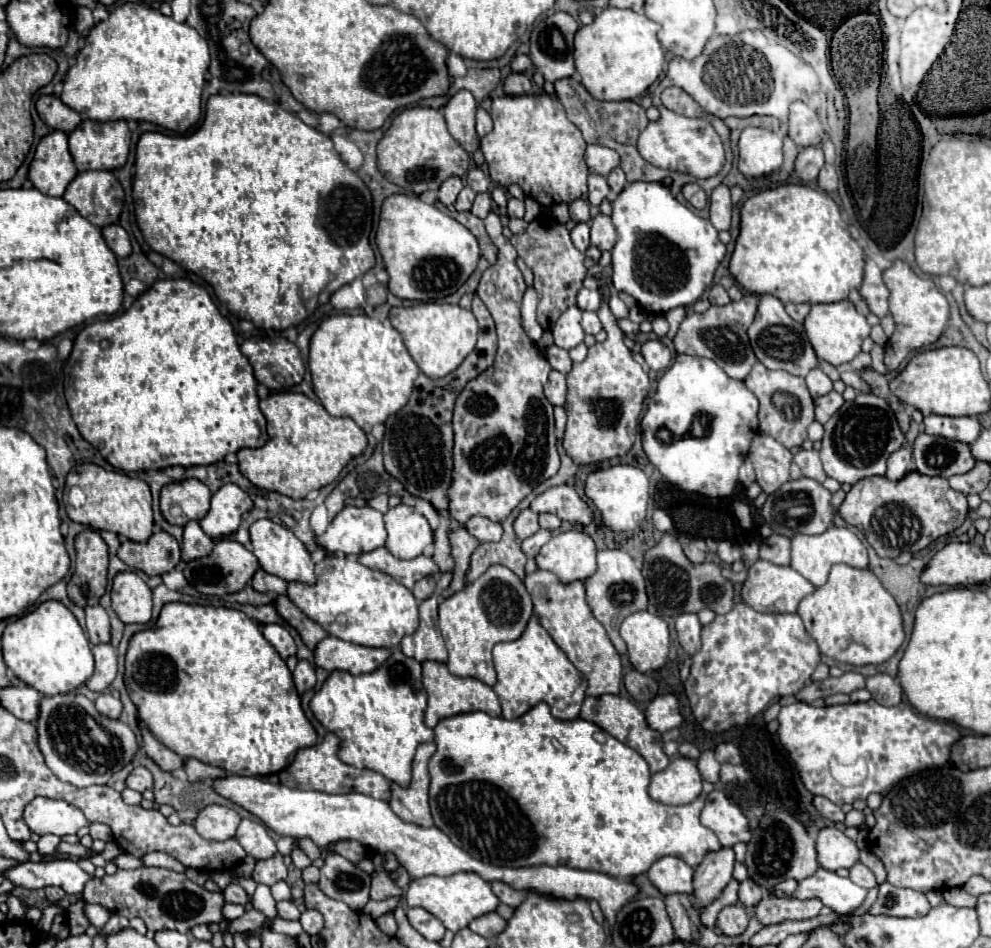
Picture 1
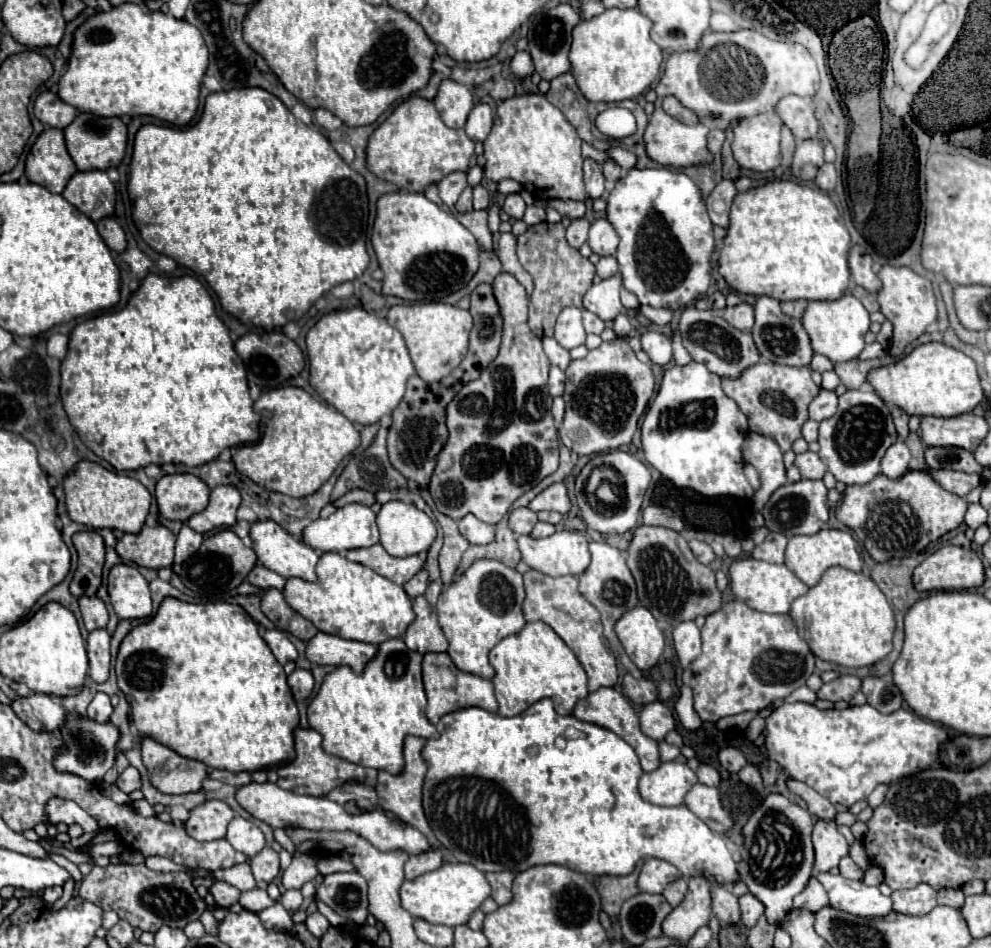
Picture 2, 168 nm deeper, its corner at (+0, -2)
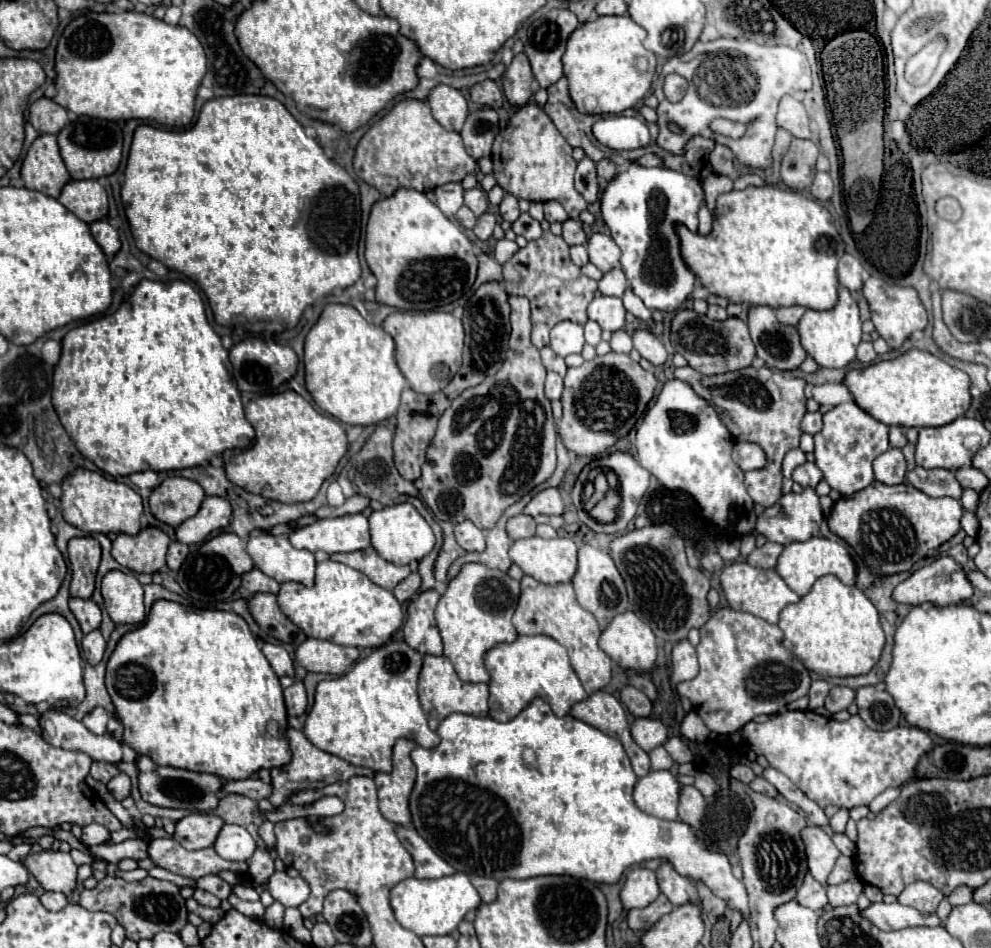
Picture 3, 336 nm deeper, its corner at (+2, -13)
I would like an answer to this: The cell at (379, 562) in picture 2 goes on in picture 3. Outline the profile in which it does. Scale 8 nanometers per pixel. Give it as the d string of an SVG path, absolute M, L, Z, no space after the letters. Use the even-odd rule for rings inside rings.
M367 547L361 551L351 551L351 553L333 553L331 561L345 563L345 565L365 573L373 583L377 583L379 587L385 587L385 589L393 589L401 579L405 579L405 575L411 573L407 565L393 565L393 563L385 561L383 557L379 557L373 547Z

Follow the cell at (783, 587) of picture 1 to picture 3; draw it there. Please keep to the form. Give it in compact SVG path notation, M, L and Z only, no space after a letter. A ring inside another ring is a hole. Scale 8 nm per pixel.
M735 561L721 571L721 587L723 587L723 595L731 609L751 613L751 615L761 617L769 623L777 623L779 613L785 605L799 601L799 595L787 587L787 583L777 575L777 571L757 569L745 561L739 561L739 563Z

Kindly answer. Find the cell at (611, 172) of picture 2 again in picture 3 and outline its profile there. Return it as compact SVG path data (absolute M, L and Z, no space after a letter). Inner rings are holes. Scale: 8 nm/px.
M601 159L601 161L597 163L597 175L599 175L601 179L605 179L605 181L613 179L613 175L617 175L615 163L609 161L609 159Z

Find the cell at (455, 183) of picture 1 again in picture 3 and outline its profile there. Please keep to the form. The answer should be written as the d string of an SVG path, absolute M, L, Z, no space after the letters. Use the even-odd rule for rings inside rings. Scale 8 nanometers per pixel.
M447 183L447 185L441 185L437 187L435 191L435 201L437 201L437 207L447 215L447 217L453 217L457 213L457 209L463 205L463 187L461 183Z

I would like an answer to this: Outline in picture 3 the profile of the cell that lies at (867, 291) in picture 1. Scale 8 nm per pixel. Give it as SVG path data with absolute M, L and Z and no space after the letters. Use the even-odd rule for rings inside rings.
M845 253L839 259L839 265L837 265L837 277L839 277L839 283L843 287L847 287L849 291L859 291L861 285L863 285L863 267L861 267L861 261L857 257Z

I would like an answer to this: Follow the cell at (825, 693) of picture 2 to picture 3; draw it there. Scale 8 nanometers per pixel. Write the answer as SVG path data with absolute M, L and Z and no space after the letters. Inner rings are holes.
M833 687L827 701L825 701L825 709L829 713L837 713L847 709L851 703L855 701L855 691L849 687Z

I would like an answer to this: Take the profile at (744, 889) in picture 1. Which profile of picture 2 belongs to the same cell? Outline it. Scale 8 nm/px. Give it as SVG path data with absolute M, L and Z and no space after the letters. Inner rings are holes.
M745 894L739 898L741 904L741 922L751 928L751 924L755 924L755 920L759 920L759 916L763 914L765 906L761 900L757 900L753 894Z

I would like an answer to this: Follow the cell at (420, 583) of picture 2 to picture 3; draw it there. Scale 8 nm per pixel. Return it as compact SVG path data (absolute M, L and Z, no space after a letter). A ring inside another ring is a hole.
M413 571L409 577L405 577L405 579L393 589L393 595L397 597L399 603L403 603L403 601L411 599L411 597L417 593L419 585L421 585L421 577L417 575L417 571Z

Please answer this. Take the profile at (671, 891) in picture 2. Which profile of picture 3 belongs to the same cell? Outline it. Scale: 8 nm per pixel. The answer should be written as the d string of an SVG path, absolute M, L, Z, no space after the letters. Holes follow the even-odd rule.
M671 863L659 865L657 881L659 881L661 893L665 893L673 905L689 903L689 879L683 877L681 873L677 873Z

